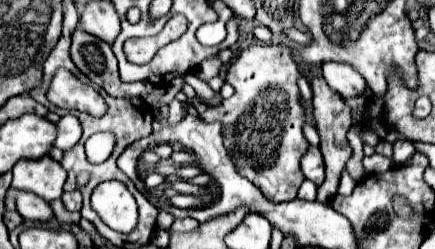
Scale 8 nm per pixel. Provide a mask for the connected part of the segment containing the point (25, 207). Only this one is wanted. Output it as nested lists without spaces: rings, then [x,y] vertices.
[[[16,192],[16,210],[28,220],[48,220],[52,216],[52,208],[46,200],[32,192]]]

